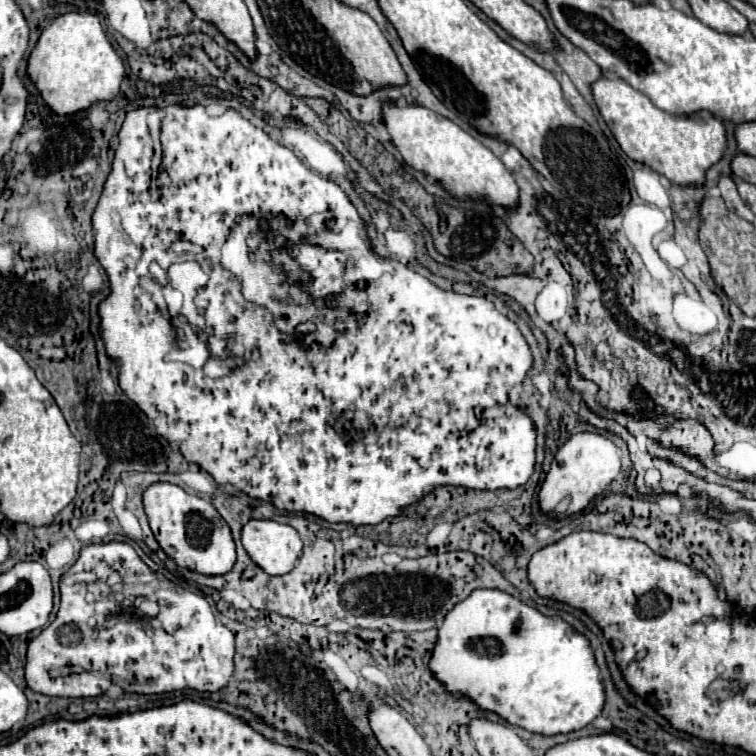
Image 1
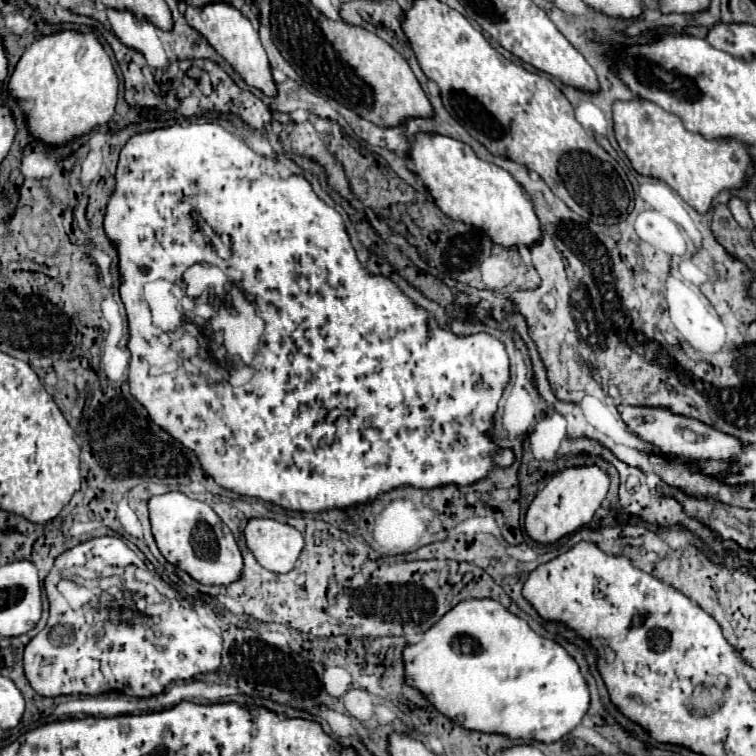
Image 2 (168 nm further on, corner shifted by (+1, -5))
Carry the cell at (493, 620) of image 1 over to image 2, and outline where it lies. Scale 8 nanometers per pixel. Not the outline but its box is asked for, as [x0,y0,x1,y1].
[403,599,589,743]

